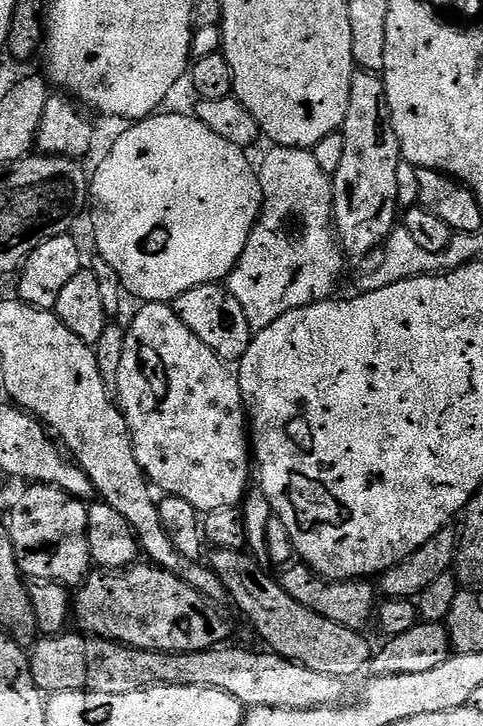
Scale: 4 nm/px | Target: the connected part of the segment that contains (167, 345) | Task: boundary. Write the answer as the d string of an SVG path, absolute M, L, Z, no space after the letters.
M144 302L139 305L136 317L132 321L127 321L124 333L124 349L122 350L122 366L118 369L118 378L114 385L114 396L118 401L118 407L123 412L128 423L128 432L132 435L132 453L138 462L138 466L144 471L145 476L157 489L161 488L161 493L169 496L177 496L190 502L197 512L207 514L214 510L223 510L225 506L243 505L245 496L250 491L248 479L254 476L254 460L250 455L250 424L246 419L246 405L244 395L240 389L240 377L235 371L232 372L227 363L221 360L182 318L178 318L175 307L168 302Z

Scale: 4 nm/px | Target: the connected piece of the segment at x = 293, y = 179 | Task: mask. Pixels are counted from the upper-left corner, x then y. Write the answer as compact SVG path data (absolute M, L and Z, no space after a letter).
M272 146L269 149L264 161L258 164L264 205L260 208L260 216L246 242L246 250L242 250L226 281L228 292L238 298L246 313L246 322L250 322L254 330L270 326L270 322L282 318L282 314L290 310L329 299L335 293L332 291L344 272L346 261L346 253L340 247L332 218L332 181L322 166L318 166L314 154L307 148Z

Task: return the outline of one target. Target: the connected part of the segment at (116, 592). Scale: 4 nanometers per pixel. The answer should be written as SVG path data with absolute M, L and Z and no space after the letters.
M137 562L130 568L93 571L75 593L74 624L89 636L116 640L138 650L205 652L227 641L228 620L216 608L213 601L165 568Z

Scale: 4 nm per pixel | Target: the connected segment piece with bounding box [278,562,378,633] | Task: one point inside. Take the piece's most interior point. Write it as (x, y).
(352, 603)

